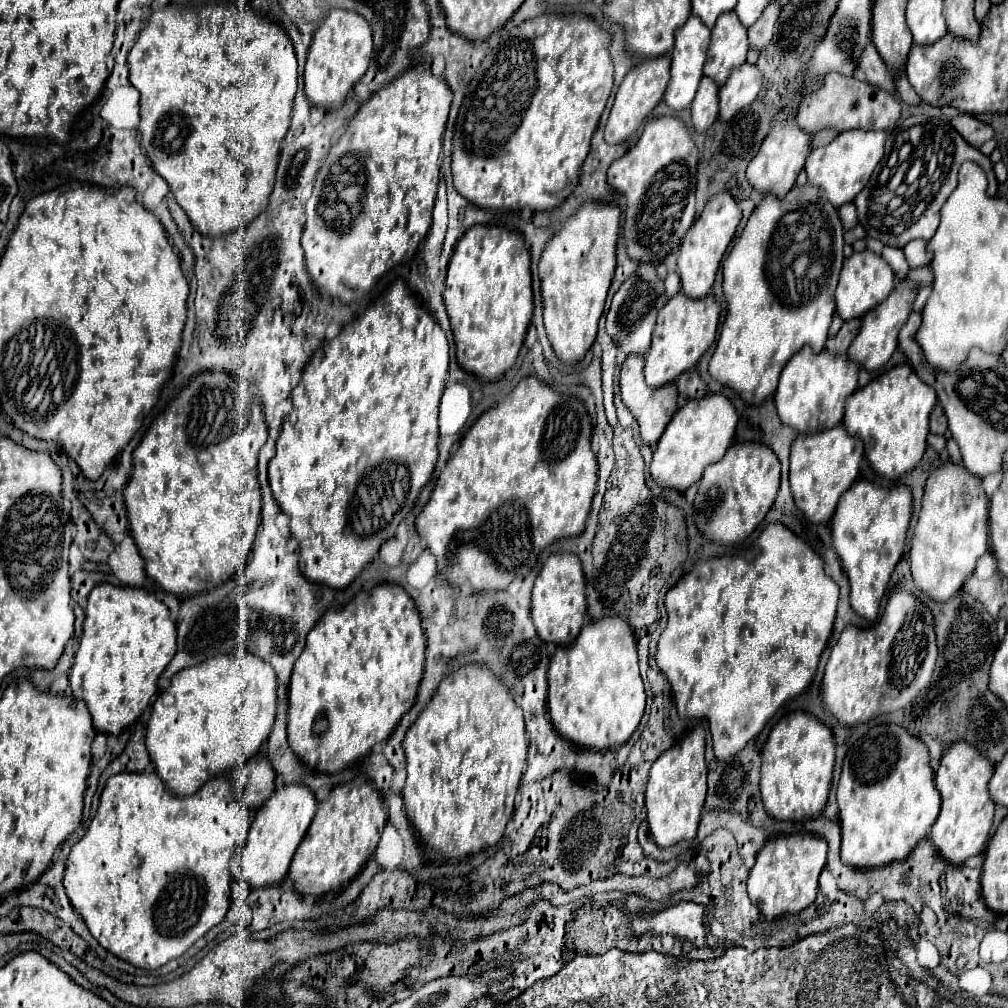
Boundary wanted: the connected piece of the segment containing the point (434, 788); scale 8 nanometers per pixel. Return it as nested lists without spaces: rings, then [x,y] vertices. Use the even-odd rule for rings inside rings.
[[[463,665],[441,681],[429,705],[409,727],[403,751],[407,757],[407,781],[401,791],[405,813],[425,841],[429,859],[461,861],[503,837],[525,769],[527,737],[521,707],[515,705],[507,685],[487,665]]]

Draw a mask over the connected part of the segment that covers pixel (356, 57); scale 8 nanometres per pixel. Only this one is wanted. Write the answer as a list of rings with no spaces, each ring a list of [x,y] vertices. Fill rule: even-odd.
[[[331,9],[321,27],[315,31],[309,47],[303,71],[307,99],[313,105],[321,105],[325,109],[341,107],[347,93],[353,89],[355,81],[359,81],[365,75],[371,61],[371,49],[373,49],[373,37],[369,23],[355,11]]]

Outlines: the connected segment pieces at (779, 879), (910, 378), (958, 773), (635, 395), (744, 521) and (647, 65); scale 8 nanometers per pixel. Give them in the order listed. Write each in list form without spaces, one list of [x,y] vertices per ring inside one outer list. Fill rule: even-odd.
[[[787,835],[765,843],[747,879],[747,893],[753,905],[759,907],[765,919],[783,913],[799,913],[815,901],[819,889],[819,873],[827,861],[825,839],[815,835]]]
[[[897,365],[865,387],[857,389],[845,403],[843,425],[865,443],[865,455],[881,477],[899,477],[911,471],[925,453],[929,415],[937,403],[935,389],[923,383],[911,365]]]
[[[955,741],[941,757],[941,765],[935,773],[935,785],[941,793],[941,813],[931,827],[931,837],[939,853],[949,863],[961,865],[985,849],[995,813],[995,801],[989,797],[987,789],[991,775],[993,763],[989,757],[981,755],[967,741]]]
[[[627,357],[623,367],[621,367],[621,381],[619,381],[619,389],[621,389],[621,399],[627,405],[627,409],[635,415],[637,423],[639,423],[639,431],[641,431],[641,439],[645,445],[655,445],[659,441],[659,437],[663,435],[667,423],[671,421],[673,413],[677,411],[677,387],[673,383],[667,383],[663,387],[651,389],[649,385],[645,385],[643,381],[643,365],[645,359],[643,357]]]
[[[735,443],[725,457],[709,465],[703,473],[695,497],[695,525],[699,531],[721,545],[741,543],[765,517],[779,491],[779,459],[763,443]]]
[[[661,55],[661,57],[655,57],[655,59],[641,61],[639,65],[635,65],[625,75],[625,79],[623,79],[623,83],[621,83],[617,95],[615,95],[609,121],[605,125],[605,141],[621,143],[621,141],[625,141],[629,135],[633,135],[641,127],[645,117],[663,99],[663,93],[665,93],[667,83],[669,83],[669,67],[671,67],[671,57],[669,55]]]

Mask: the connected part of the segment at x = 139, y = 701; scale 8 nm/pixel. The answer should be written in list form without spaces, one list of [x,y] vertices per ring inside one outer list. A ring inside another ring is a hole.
[[[99,583],[85,607],[83,635],[69,675],[73,697],[87,703],[95,729],[117,735],[149,707],[157,679],[175,653],[175,623],[165,603],[139,587]]]

